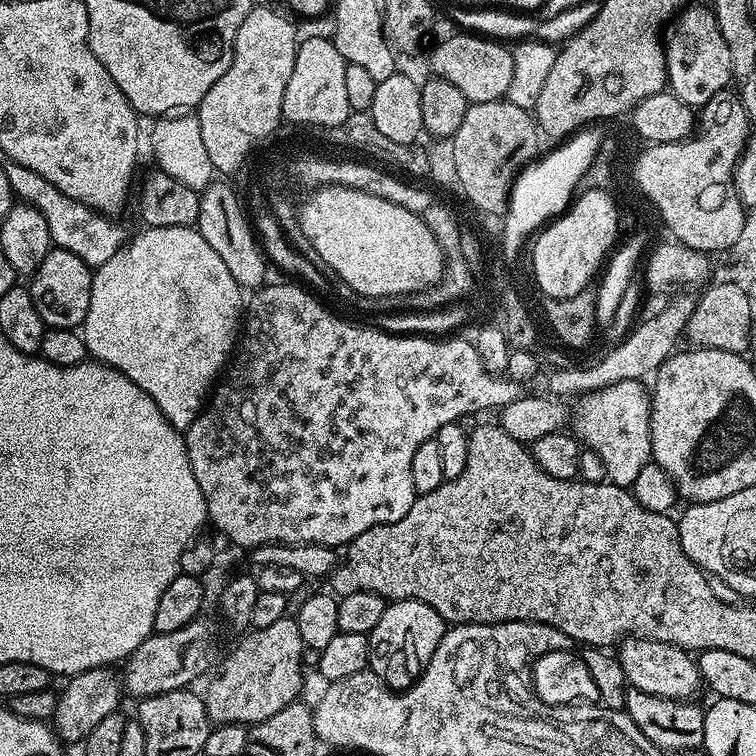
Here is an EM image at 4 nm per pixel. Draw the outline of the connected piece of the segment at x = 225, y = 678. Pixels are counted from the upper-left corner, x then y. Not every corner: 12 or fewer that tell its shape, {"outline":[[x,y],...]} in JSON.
{"outline":[[286,615],[252,628],[203,689],[213,725],[301,699],[306,649]]}

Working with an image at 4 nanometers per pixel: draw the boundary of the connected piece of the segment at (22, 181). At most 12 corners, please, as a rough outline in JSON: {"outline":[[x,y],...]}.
{"outline":[[9,163],[13,197],[93,270],[124,247],[119,219]]}

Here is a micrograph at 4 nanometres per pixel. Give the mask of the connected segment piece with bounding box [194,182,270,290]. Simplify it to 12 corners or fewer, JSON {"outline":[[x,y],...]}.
{"outline":[[213,182],[194,227],[240,289],[270,264],[241,197]]}

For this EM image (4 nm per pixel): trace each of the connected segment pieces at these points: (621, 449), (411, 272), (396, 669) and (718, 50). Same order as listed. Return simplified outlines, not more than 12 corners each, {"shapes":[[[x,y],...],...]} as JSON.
{"shapes":[[[638,380],[575,401],[574,435],[631,489],[652,460],[652,398]],[[327,185],[300,235],[364,296],[440,280],[444,255],[417,213]],[[394,600],[367,635],[368,668],[393,690],[419,680],[446,621]],[[685,7],[663,46],[667,87],[693,109],[733,83],[711,7]]]}

